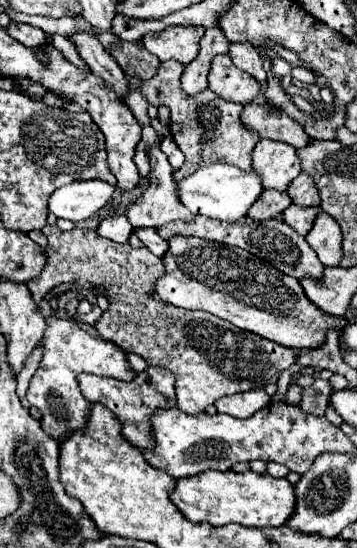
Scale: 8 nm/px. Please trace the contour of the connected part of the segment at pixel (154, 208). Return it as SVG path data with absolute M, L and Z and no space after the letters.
M156 137L154 145L150 147L150 175L148 175L148 189L126 209L126 217L132 223L132 227L162 227L170 221L192 221L194 215L180 205L176 197L176 185L172 177L172 167L168 163L168 157L160 149L162 137Z

